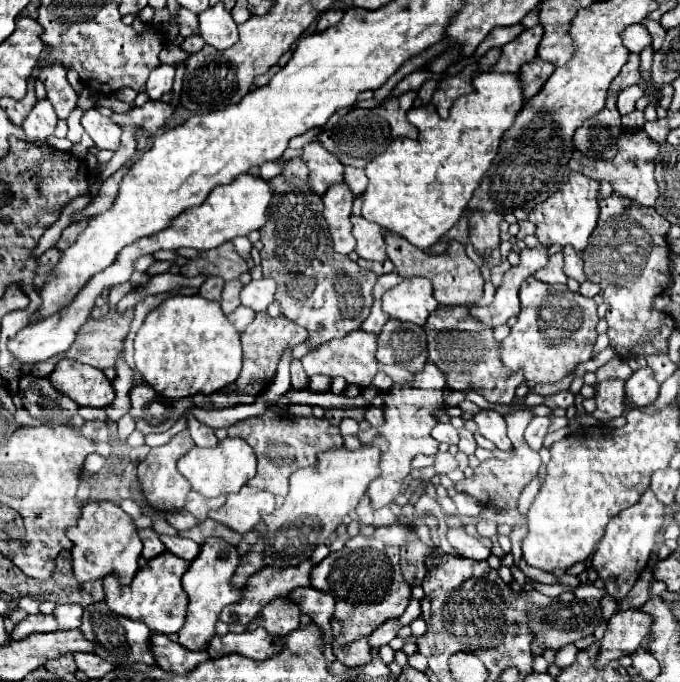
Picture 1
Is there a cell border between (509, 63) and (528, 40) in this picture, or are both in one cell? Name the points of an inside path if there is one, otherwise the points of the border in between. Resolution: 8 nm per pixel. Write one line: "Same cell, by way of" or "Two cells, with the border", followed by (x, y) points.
Same cell, by way of (518, 51)

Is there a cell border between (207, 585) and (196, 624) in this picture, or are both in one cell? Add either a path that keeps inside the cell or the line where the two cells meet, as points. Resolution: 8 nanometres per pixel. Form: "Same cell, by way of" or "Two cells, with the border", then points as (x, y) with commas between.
Same cell, by way of (198, 608)

